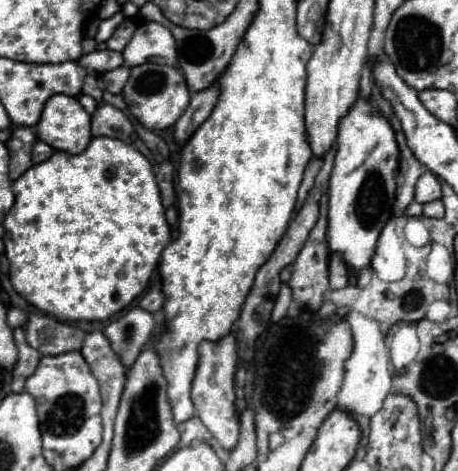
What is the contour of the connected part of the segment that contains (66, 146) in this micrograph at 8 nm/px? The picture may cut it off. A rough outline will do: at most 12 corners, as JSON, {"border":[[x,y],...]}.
{"border":[[77,98],[45,102],[35,134],[55,150],[81,154],[91,116]]}

